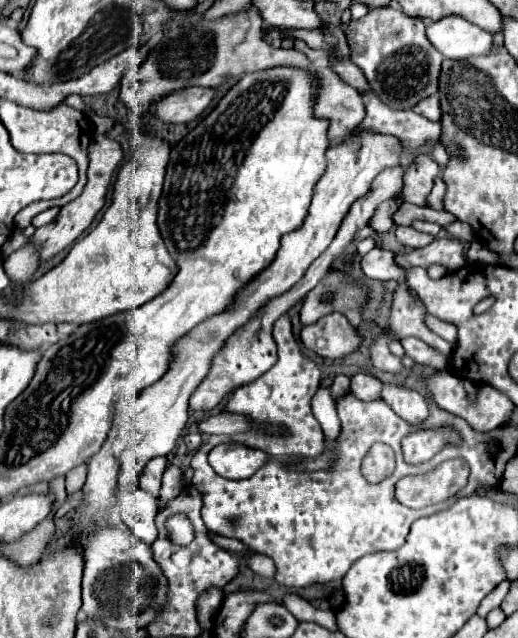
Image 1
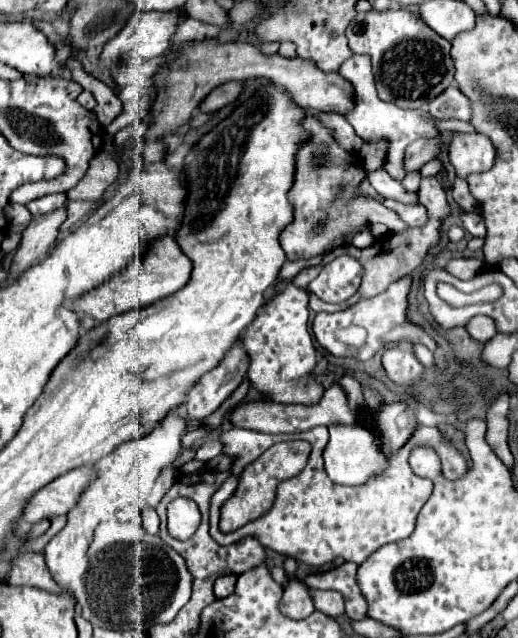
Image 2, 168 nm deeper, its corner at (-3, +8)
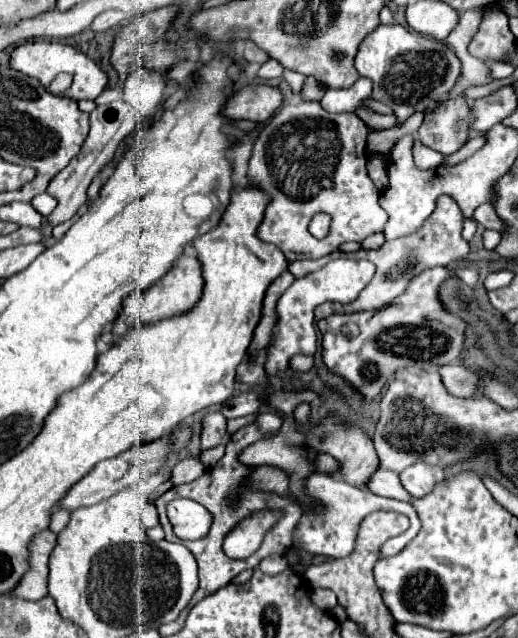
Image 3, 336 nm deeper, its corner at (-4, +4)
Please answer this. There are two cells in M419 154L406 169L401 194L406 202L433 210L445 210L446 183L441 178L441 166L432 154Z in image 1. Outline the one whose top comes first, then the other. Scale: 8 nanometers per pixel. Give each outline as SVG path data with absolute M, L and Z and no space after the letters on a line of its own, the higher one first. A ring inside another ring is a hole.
M419 154L406 169L401 194L406 202L416 206L428 207L427 199L434 187L434 181L441 175L441 166L434 161L432 154Z
M438 175L434 181L434 187L429 194L429 199L427 199L428 207L433 208L433 210L441 211L445 210L445 192L447 191L446 183Z

